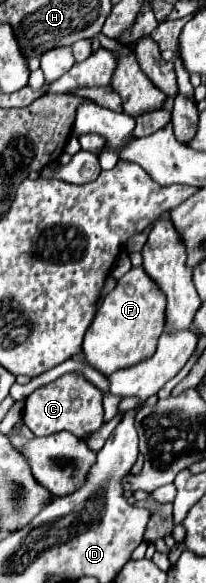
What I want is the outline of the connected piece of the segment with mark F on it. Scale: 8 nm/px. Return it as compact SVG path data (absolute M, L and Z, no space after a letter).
M132 267L118 285L104 297L96 311L92 325L88 327L82 343L84 359L102 375L128 369L144 359L150 359L156 351L158 337L164 331L164 295L152 279L148 279L142 267Z

